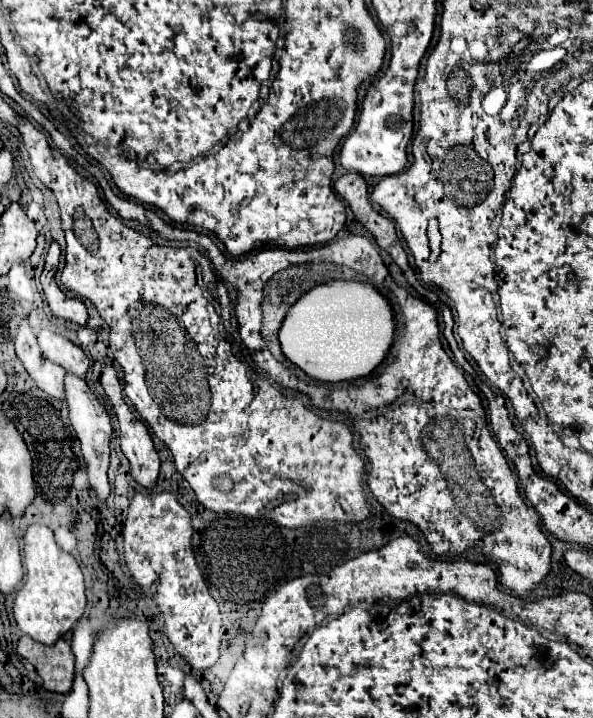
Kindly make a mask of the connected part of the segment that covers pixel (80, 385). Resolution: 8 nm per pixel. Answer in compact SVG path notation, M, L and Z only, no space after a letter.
M72 373L66 375L66 403L68 403L68 413L70 413L72 427L76 431L76 437L80 441L80 449L82 449L82 455L84 455L84 461L86 461L88 481L90 481L92 489L96 491L98 499L102 503L106 503L106 499L110 495L110 483L108 483L108 477L106 477L108 461L110 461L110 437L112 437L110 417L108 417L106 409L102 405L98 405L96 397L90 391L90 387L86 385L86 381L72 375Z

